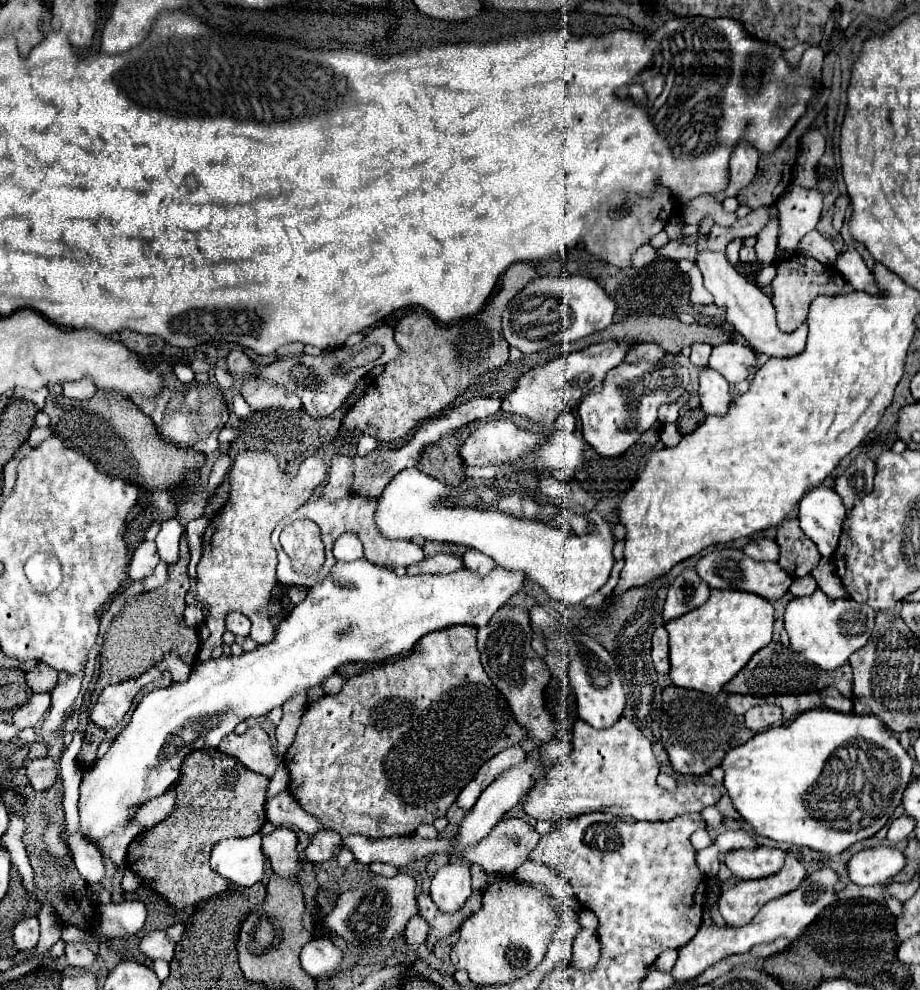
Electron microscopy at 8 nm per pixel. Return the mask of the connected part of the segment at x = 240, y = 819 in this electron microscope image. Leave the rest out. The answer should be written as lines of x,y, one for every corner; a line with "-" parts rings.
201,749
193,751
183,759
181,775
175,783
175,809
173,813
163,819
153,829
147,829
137,835
135,843
129,845
125,865
131,869
145,885
149,885
155,893
165,897
175,909
183,909
187,905
197,905
201,901
207,901
219,893
223,893
229,887
229,881
215,873
209,867
209,853
215,843
227,839
227,837
249,837
259,833
259,829
265,823
265,791
267,791
269,779
245,769
237,759
219,753
217,749

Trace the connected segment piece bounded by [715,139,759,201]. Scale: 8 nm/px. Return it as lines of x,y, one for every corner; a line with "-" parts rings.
741,139
731,153
731,183
729,183
729,189
725,193
715,195
715,197
719,201
727,199
727,197
735,197
745,185
749,185
749,181
753,179
753,173
757,173
757,161
759,161
757,149
751,147
745,139

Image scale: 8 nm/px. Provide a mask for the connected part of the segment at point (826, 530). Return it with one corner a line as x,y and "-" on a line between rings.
815,487
799,501
799,527
823,557
831,557
837,549
845,513
841,499
829,487

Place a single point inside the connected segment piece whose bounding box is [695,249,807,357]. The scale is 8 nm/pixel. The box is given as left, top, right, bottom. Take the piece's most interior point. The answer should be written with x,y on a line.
747,308

